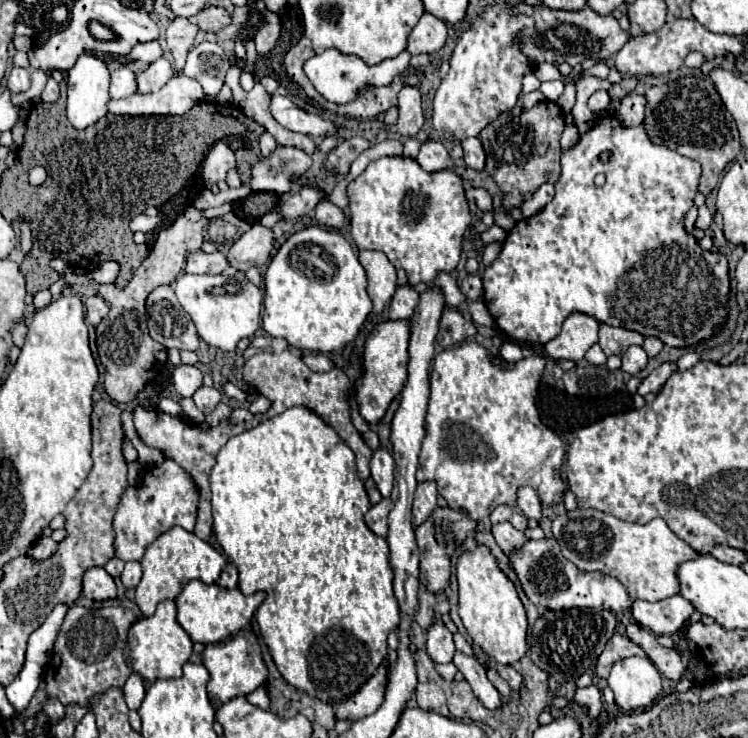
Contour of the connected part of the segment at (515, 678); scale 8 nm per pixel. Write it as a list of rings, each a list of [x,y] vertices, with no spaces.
[[[501,666],[501,668],[499,668],[499,674],[501,674],[501,678],[503,678],[503,680],[507,680],[507,682],[511,684],[511,688],[513,688],[513,690],[519,690],[519,686],[521,686],[523,678],[521,678],[521,674],[517,672],[517,668],[515,668],[515,666]]]

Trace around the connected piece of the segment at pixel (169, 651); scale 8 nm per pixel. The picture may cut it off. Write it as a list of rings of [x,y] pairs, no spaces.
[[[163,600],[155,614],[149,618],[139,618],[129,634],[135,640],[129,658],[131,658],[131,670],[135,674],[139,674],[145,682],[153,682],[153,680],[169,680],[169,678],[181,678],[181,666],[189,660],[191,652],[193,652],[193,642],[189,638],[189,634],[177,624],[175,620],[175,602],[173,600]]]

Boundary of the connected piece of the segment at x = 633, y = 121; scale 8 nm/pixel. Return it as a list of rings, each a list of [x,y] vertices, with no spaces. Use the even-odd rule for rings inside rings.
[[[629,94],[621,100],[617,118],[621,118],[623,126],[639,126],[643,122],[643,112],[645,112],[645,96]]]

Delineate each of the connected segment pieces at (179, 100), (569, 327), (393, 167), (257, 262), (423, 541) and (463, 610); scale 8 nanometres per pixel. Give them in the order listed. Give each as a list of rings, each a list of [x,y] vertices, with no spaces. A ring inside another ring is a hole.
[[[183,74],[173,76],[163,92],[155,94],[131,94],[125,100],[111,100],[109,112],[119,116],[153,116],[153,114],[187,114],[197,102],[203,102],[205,94],[201,84]]]
[[[569,314],[561,334],[543,346],[543,354],[553,360],[583,360],[585,352],[597,342],[599,322],[589,314]]]
[[[379,158],[347,184],[347,198],[351,210],[351,236],[359,250],[383,252],[395,268],[403,268],[407,272],[411,284],[433,282],[437,274],[455,270],[461,254],[463,234],[471,224],[471,214],[461,186],[461,178],[453,170],[425,172],[411,158]]]
[[[253,224],[239,240],[235,240],[227,252],[227,262],[235,270],[247,272],[251,266],[263,266],[269,260],[273,248],[271,230],[261,224]]]
[[[435,508],[433,514],[415,528],[415,538],[419,546],[419,582],[427,588],[427,592],[443,592],[449,586],[451,576],[451,554],[457,546],[461,546],[469,532],[475,532],[475,520],[467,518],[461,510],[451,508]]]
[[[475,544],[473,552],[463,552],[457,558],[457,580],[459,580],[459,616],[477,646],[487,656],[493,656],[499,664],[515,664],[527,652],[527,616],[523,602],[519,600],[515,584],[507,578],[507,574],[499,568],[497,558],[485,544]]]

